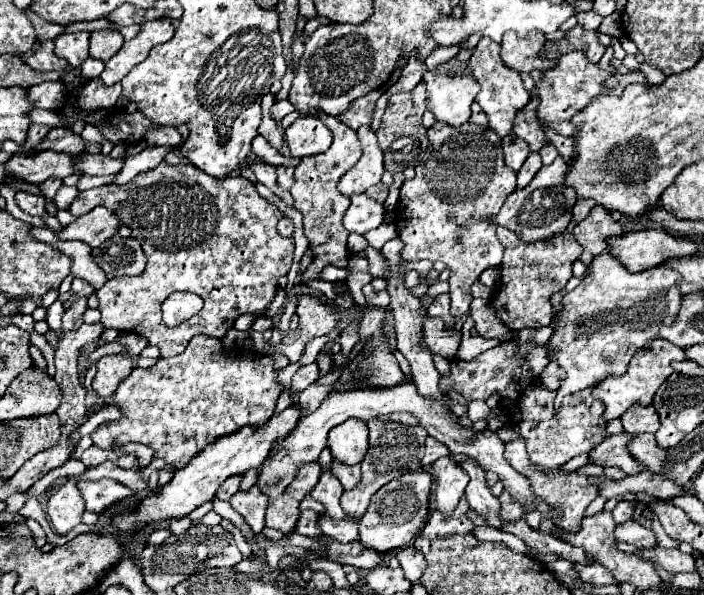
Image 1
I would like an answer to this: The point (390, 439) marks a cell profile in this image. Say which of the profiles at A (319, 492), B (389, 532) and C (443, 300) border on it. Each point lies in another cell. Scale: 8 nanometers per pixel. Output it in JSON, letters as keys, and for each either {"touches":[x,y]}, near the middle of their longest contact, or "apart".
{"A":{"touches":[341,505]},"B":{"touches":[384,486]},"C":"apart"}

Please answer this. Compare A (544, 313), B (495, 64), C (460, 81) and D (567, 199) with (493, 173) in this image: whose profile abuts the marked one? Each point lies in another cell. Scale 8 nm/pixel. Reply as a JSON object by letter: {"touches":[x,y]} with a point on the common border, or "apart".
{"A":{"touches":[501,245]},"B":{"touches":[495,132]},"C":{"touches":[451,126]},"D":{"touches":[499,209]}}

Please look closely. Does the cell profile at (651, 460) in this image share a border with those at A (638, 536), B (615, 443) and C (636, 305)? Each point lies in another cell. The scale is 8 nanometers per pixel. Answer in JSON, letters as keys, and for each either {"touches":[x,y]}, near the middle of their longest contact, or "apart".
{"A":"apart","B":{"touches":[631,454]},"C":"apart"}

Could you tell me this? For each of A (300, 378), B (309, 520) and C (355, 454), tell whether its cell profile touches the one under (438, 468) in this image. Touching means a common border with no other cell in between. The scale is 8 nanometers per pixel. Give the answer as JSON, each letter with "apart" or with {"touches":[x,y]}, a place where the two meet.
{"A":"apart","B":"apart","C":"apart"}

